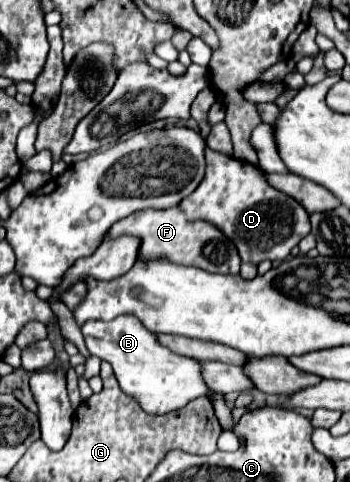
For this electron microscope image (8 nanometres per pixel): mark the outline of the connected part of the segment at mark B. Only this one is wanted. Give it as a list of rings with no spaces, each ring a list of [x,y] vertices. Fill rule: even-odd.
[[[127,315],[111,321],[87,321],[81,331],[89,353],[109,361],[123,393],[133,397],[141,409],[151,415],[171,413],[197,397],[209,397],[209,393],[213,393],[201,377],[199,361],[177,355],[169,347],[161,345],[157,335],[145,329],[135,317]]]

